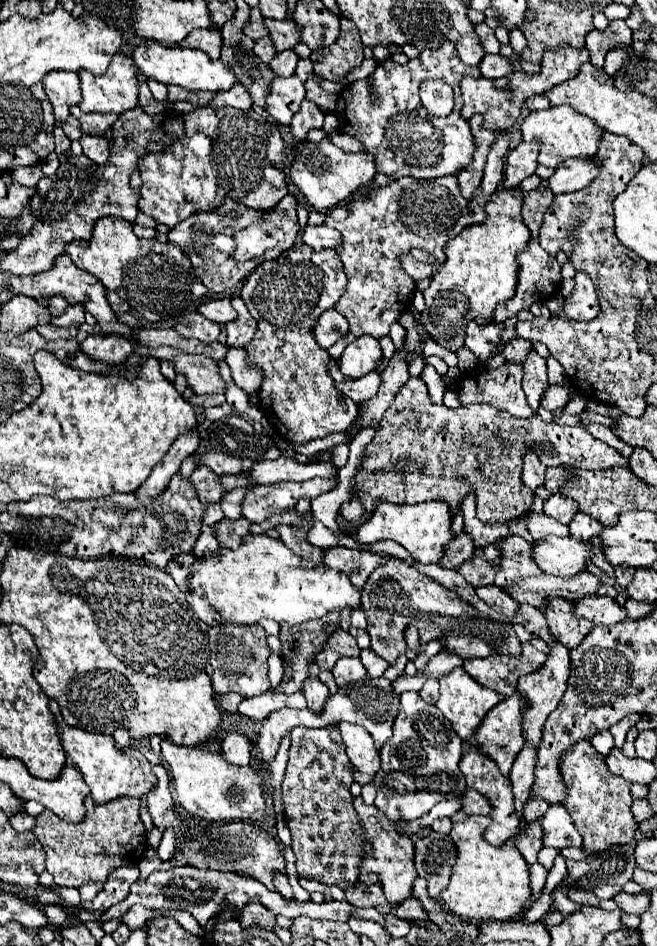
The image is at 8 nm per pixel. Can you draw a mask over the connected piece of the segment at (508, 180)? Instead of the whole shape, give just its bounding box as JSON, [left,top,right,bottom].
[504,142,540,188]

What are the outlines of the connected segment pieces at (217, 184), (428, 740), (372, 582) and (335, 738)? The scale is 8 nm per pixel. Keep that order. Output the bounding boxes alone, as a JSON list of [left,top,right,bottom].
[[140,108,288,228],[374,692,464,820],[362,556,520,666],[282,726,370,890]]

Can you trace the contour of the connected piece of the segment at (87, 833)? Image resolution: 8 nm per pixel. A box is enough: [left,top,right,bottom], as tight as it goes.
[32,798,146,888]

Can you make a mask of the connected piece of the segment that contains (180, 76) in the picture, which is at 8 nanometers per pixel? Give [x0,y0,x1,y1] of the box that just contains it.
[134,40,236,90]

